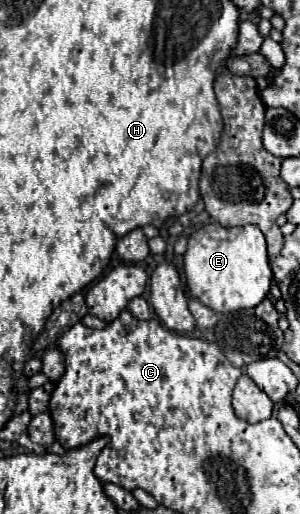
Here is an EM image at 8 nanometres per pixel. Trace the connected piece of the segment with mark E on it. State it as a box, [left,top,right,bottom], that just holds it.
[183,224,273,314]

